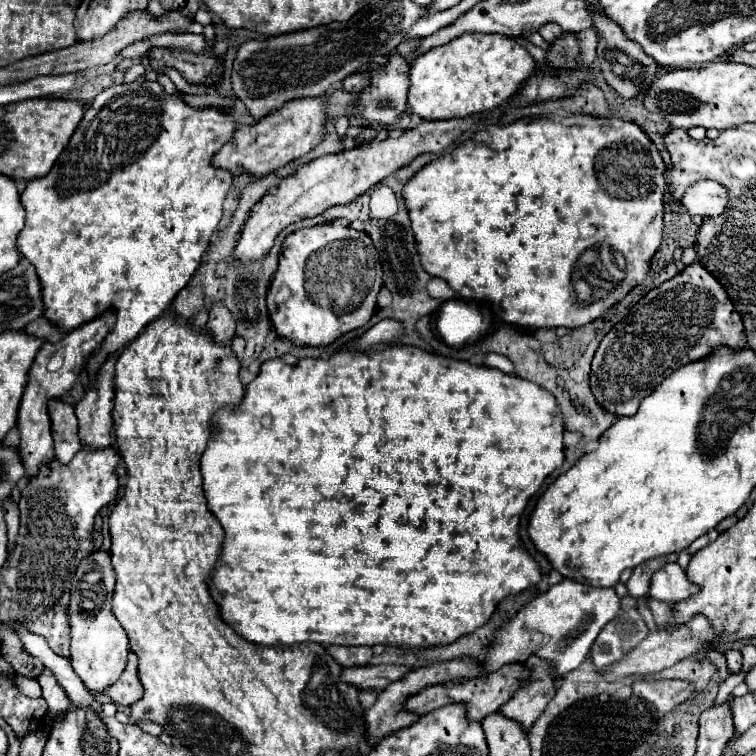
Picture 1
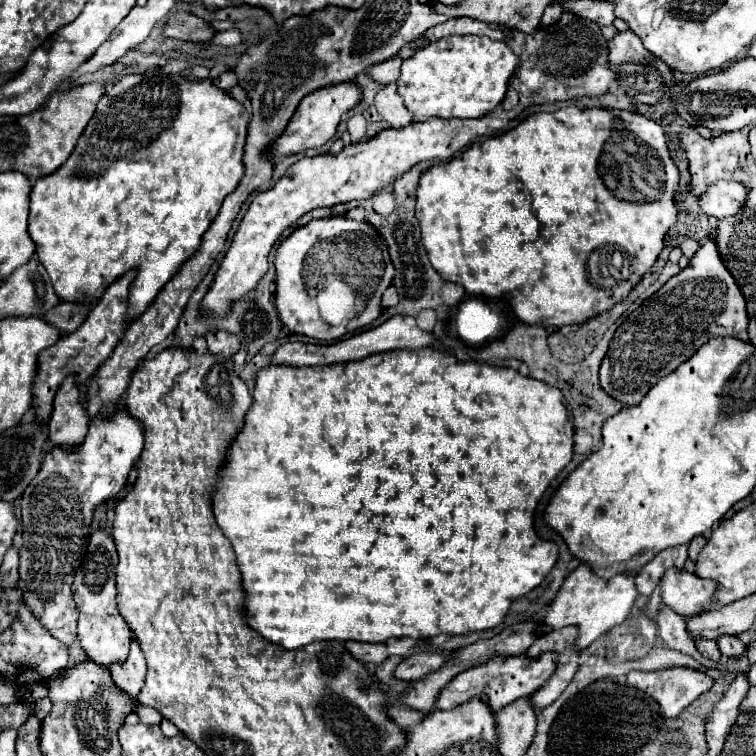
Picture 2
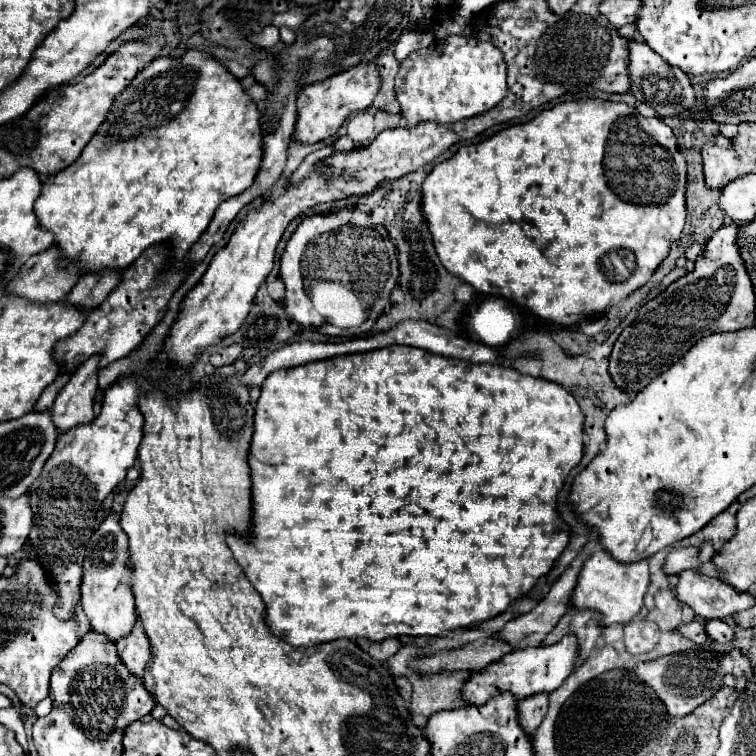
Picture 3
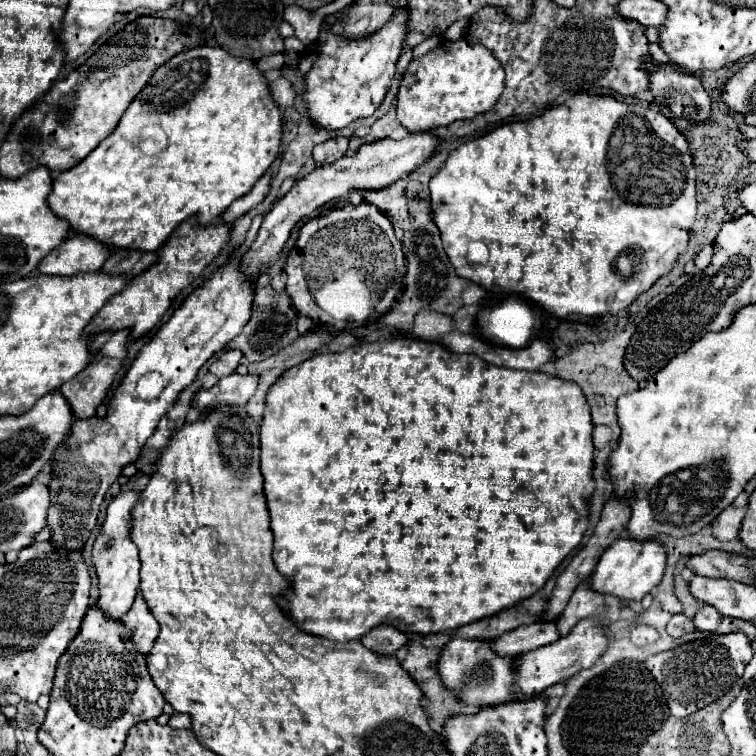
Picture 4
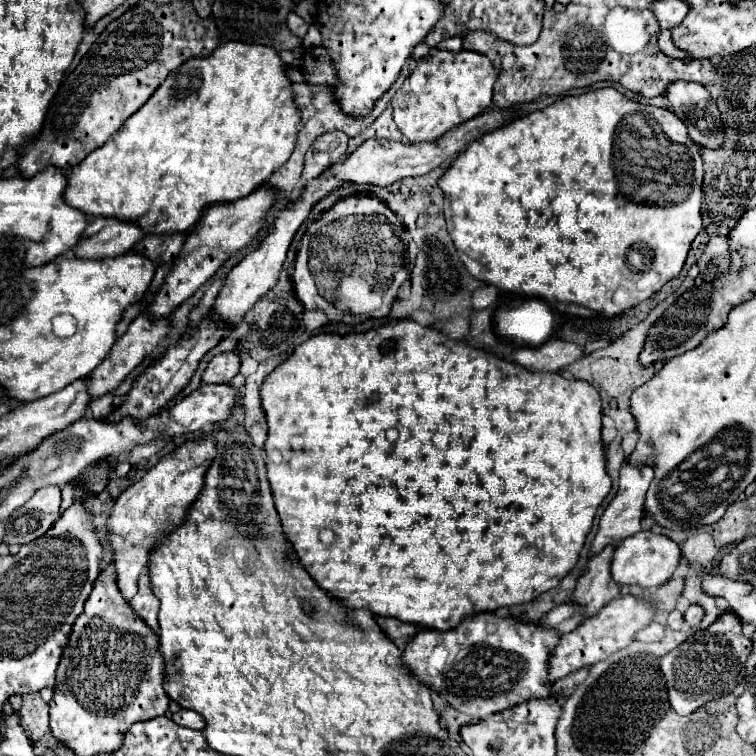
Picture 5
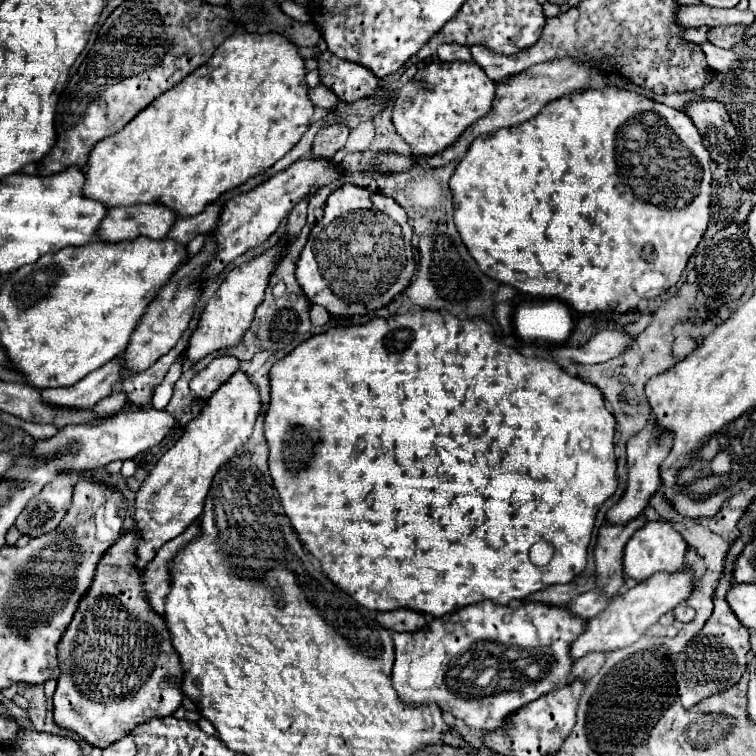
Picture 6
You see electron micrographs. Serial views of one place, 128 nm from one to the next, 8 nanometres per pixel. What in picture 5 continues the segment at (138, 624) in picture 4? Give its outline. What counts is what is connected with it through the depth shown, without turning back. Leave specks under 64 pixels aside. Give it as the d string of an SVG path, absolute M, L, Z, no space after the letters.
M148 572L138 578L138 594L130 600L130 606L136 616L158 632L158 600L152 596L152 588L148 586Z

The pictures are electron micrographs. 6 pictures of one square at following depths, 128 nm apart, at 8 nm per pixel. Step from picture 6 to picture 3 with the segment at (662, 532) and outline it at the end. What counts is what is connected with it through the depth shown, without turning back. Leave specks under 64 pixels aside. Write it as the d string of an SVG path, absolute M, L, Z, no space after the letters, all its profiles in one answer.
M594 552L582 566L578 574L576 588L570 598L570 606L574 610L596 610L602 614L600 626L610 624L628 624L642 608L642 598L650 584L648 562L640 560L640 564L616 564L608 552Z

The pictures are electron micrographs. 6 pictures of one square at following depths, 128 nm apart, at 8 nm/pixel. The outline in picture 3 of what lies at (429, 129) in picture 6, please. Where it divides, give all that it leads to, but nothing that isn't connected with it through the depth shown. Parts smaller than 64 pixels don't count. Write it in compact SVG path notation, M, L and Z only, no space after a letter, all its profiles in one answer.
M448 36L444 40L434 40L428 48L420 48L412 52L396 74L396 98L402 106L402 114L408 126L416 126L420 122L432 120L440 124L460 122L472 116L478 116L490 108L494 108L506 96L506 62L504 54L492 44L476 40L474 36Z

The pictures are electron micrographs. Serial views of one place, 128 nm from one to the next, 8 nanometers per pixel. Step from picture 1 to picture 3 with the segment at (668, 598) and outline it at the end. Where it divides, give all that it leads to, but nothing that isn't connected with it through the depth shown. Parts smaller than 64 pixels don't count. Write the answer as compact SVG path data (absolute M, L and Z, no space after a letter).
M692 570L678 574L674 596L680 604L690 606L702 620L730 618L732 614L750 608L754 600L754 596L748 592L740 594L730 584Z

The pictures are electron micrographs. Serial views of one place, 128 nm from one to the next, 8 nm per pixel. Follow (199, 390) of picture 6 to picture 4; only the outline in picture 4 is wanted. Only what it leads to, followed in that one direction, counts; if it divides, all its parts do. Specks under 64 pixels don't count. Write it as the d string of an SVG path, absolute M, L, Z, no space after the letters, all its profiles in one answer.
M228 350L228 352L224 352L224 354L210 366L210 372L212 372L214 376L218 376L218 378L220 378L220 376L228 376L228 374L232 374L232 372L236 370L240 358L242 358L242 352L240 352L240 350Z

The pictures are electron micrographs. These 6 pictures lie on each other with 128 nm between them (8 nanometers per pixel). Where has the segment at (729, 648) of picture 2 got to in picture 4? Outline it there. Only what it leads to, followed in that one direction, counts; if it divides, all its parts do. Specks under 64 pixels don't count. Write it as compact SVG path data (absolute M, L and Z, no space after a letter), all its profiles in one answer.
M704 606L696 616L694 616L694 624L698 630L706 630L706 632L716 632L720 626L720 614L714 608Z

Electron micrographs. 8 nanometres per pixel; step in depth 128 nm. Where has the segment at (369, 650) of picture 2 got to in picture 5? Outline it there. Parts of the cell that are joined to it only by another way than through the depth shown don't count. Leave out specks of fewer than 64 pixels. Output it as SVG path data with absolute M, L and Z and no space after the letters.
M376 616L374 620L376 620L376 624L380 626L380 630L382 630L390 640L406 640L406 638L412 638L414 632L416 632L416 626L414 626L414 624L404 624L404 622L400 622L400 620L382 618L382 616Z

